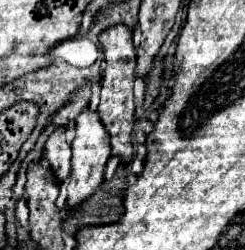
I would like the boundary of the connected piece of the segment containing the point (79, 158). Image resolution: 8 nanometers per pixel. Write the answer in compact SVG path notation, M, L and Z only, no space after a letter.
M89 108L83 110L79 114L79 118L77 118L75 130L77 130L75 140L71 142L71 150L73 150L73 156L71 156L71 180L67 184L67 190L69 190L67 206L69 206L69 210L79 208L101 186L103 170L105 170L105 164L107 164L107 160L111 156L109 134L107 134L105 126L101 126L101 120L97 118L97 112L91 112Z

